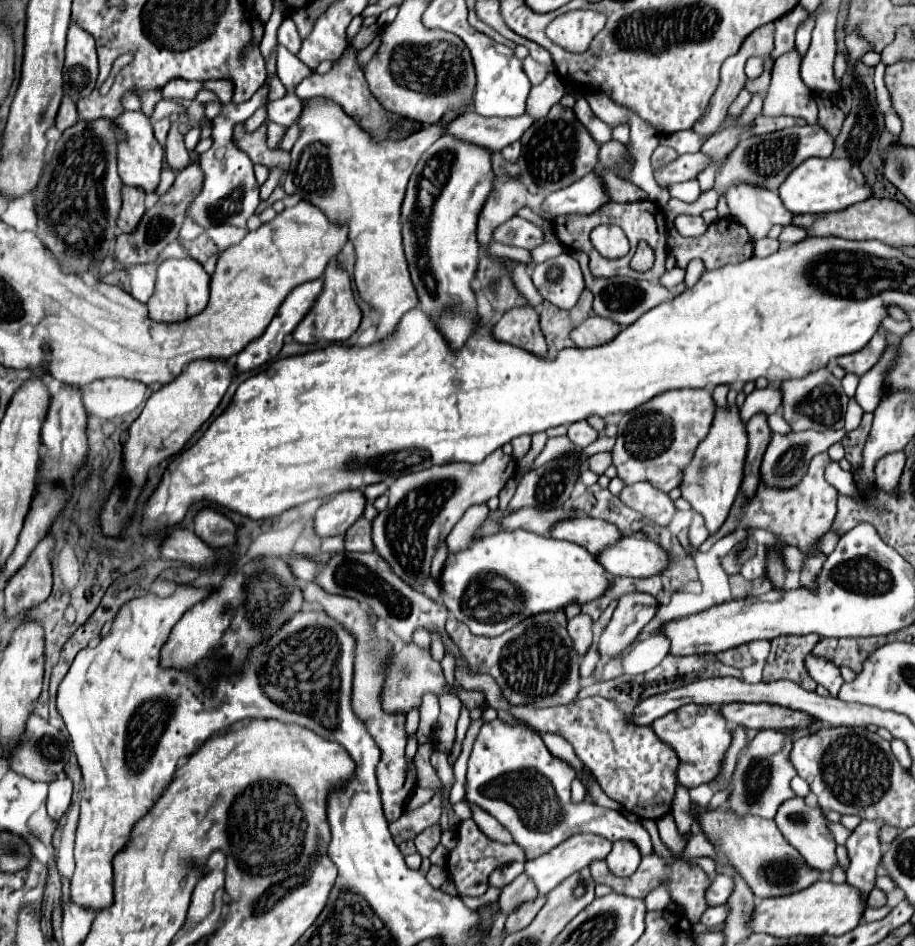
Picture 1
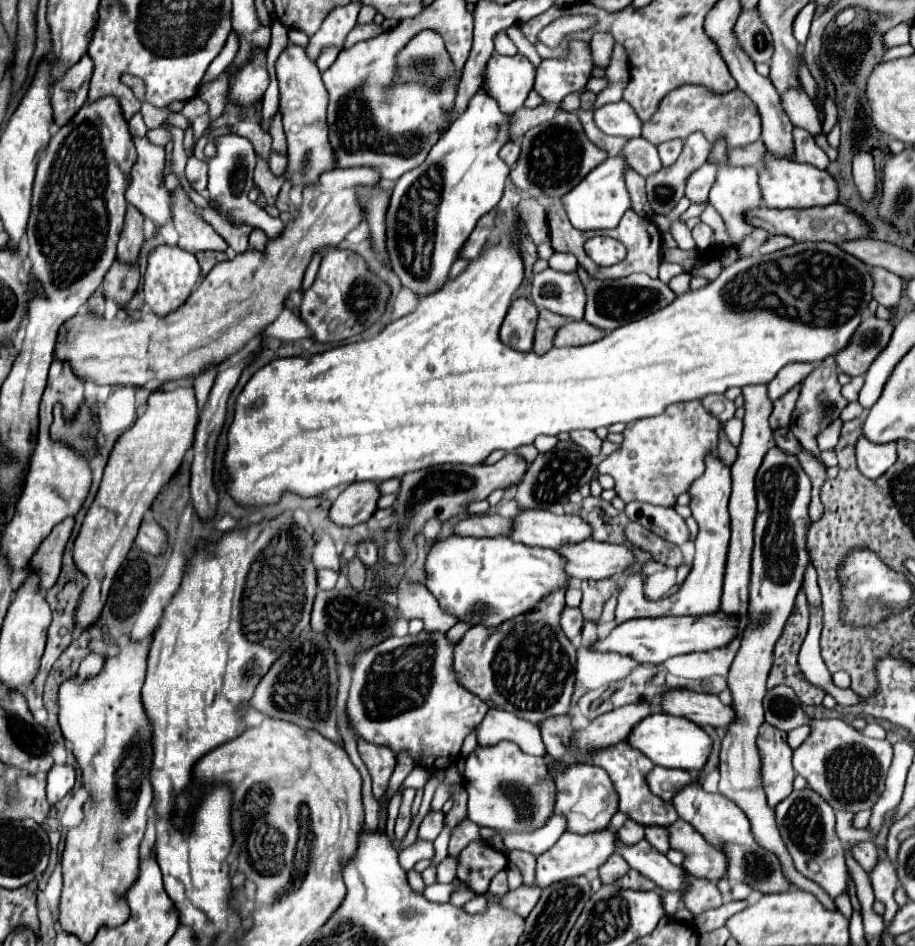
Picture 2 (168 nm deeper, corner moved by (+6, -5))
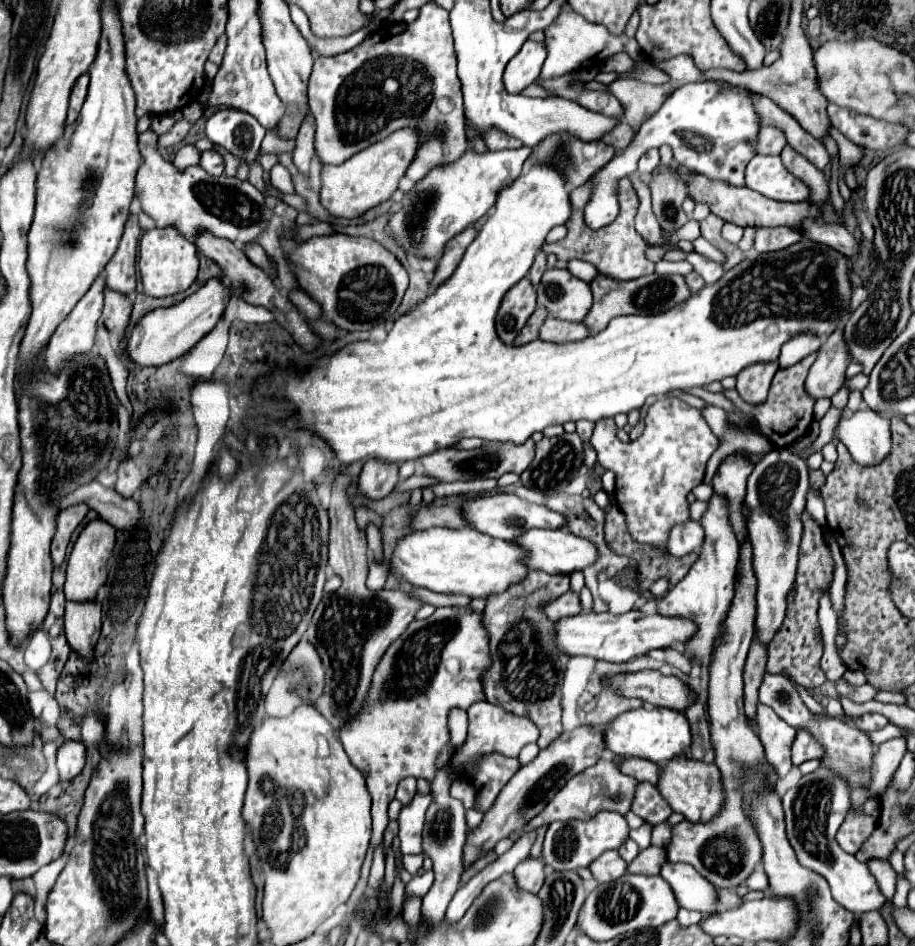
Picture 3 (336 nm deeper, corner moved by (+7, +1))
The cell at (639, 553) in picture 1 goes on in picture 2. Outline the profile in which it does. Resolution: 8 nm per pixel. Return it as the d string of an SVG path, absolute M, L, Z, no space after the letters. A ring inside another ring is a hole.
M595 540L563 546L559 548L559 554L567 558L565 572L575 580L611 578L635 564L635 554L629 546Z

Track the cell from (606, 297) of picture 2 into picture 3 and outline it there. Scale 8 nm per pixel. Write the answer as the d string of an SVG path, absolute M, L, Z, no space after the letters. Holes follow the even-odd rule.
M596 276L590 284L592 294L594 294L594 304L590 308L590 312L584 318L584 324L590 328L590 334L598 334L600 330L604 330L608 326L608 322L616 316L622 314L660 314L666 312L670 308L674 308L676 304L684 304L690 298L690 290L686 286L684 276L670 276L670 278L658 278L658 284L632 284L630 282L620 282L614 280L610 276ZM662 280L670 280L670 284L662 282Z

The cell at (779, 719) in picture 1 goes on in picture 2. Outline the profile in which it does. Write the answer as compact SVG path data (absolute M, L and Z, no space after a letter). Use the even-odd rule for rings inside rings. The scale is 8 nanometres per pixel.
M671 690L663 694L661 708L667 714L683 716L697 726L713 726L713 728L725 728L733 720L737 720L737 714L733 706L725 706L719 696L715 694L695 694L689 690Z

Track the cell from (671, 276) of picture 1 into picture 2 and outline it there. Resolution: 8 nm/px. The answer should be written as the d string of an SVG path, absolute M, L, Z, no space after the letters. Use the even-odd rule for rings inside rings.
M679 274L675 276L671 282L669 282L669 288L675 292L675 294L683 294L683 292L689 292L689 280L691 280L691 274Z

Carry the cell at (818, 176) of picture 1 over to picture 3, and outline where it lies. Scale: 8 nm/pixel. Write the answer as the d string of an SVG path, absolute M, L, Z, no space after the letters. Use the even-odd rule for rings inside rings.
M754 156L746 166L746 186L766 198L784 202L802 202L810 196L806 184L784 168L780 156Z

